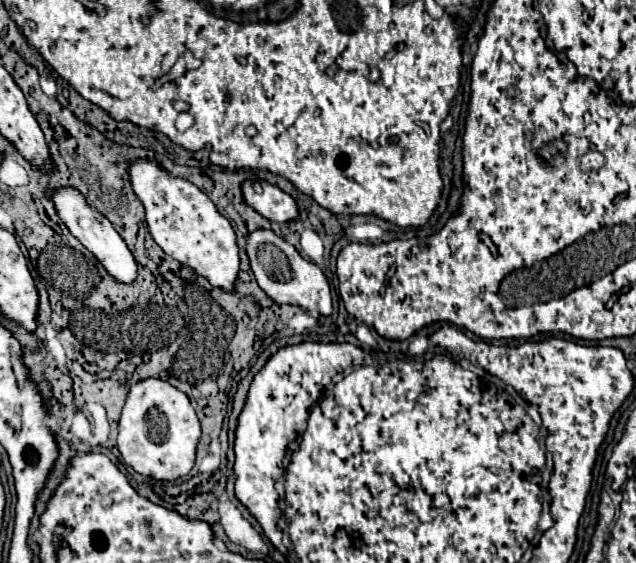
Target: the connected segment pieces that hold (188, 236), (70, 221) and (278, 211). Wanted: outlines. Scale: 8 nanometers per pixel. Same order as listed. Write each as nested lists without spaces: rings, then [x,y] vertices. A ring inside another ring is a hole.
[[[148,159],[134,161],[128,173],[138,199],[146,207],[146,223],[150,235],[162,247],[162,251],[184,267],[192,269],[196,275],[206,277],[212,287],[234,293],[240,271],[236,233],[232,231],[228,219],[218,213],[210,197],[190,181],[168,175],[158,163]]]
[[[62,187],[52,195],[52,201],[58,209],[58,215],[70,229],[70,233],[94,255],[94,259],[108,271],[108,275],[112,275],[112,279],[116,279],[118,283],[134,283],[136,281],[138,263],[134,261],[134,255],[126,247],[126,243],[118,235],[118,231],[112,227],[112,223],[102,213],[92,209],[86,203],[86,199],[80,195],[80,191],[76,191],[74,187]]]
[[[246,181],[242,185],[244,191],[244,199],[246,203],[258,211],[260,215],[264,215],[270,221],[276,223],[286,223],[286,221],[296,221],[298,219],[298,205],[296,201],[284,193],[280,187],[268,183],[268,181],[260,181],[262,191],[254,191],[254,183]]]

